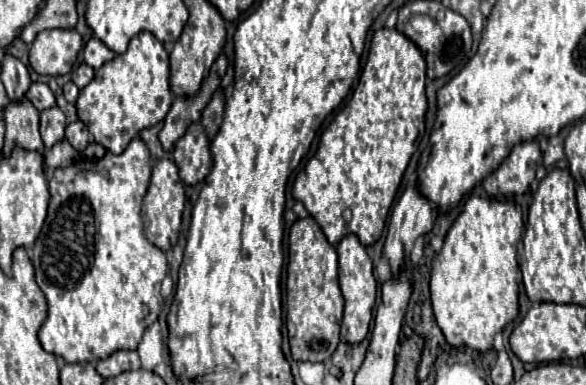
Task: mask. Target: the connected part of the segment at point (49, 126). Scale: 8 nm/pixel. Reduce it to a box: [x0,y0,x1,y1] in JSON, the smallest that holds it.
[40,106,66,150]

